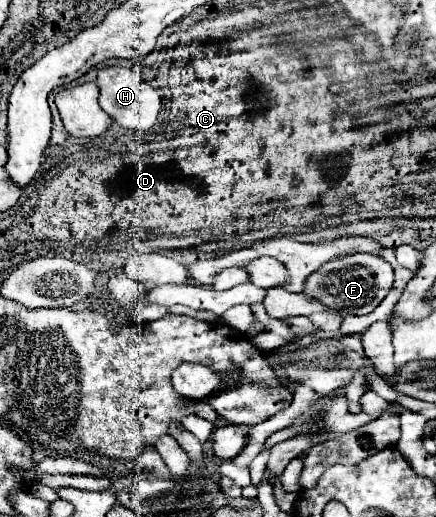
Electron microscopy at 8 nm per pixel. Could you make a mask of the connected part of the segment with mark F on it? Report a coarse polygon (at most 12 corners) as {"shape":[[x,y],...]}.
{"shape":[[368,253],[334,259],[356,267],[316,271],[304,295],[366,315],[392,289],[394,273]]}

